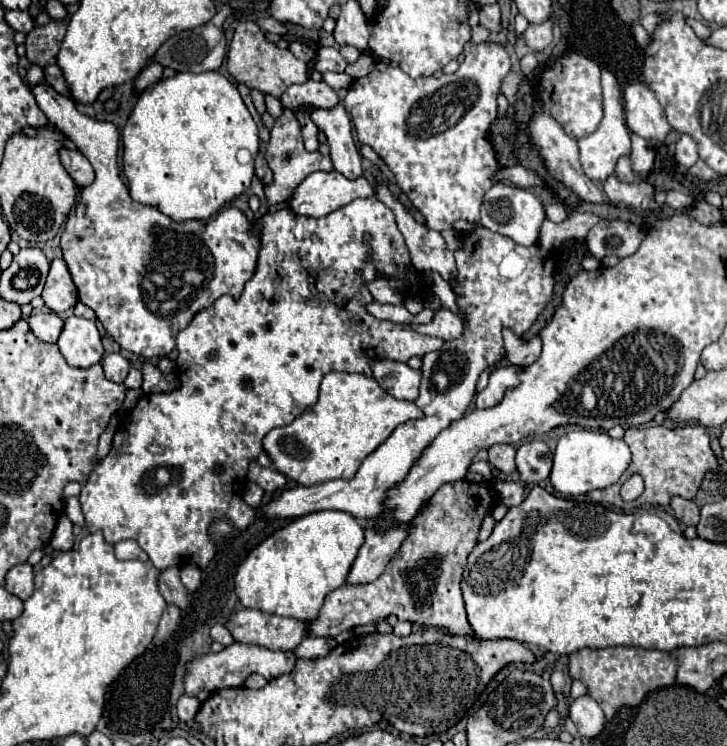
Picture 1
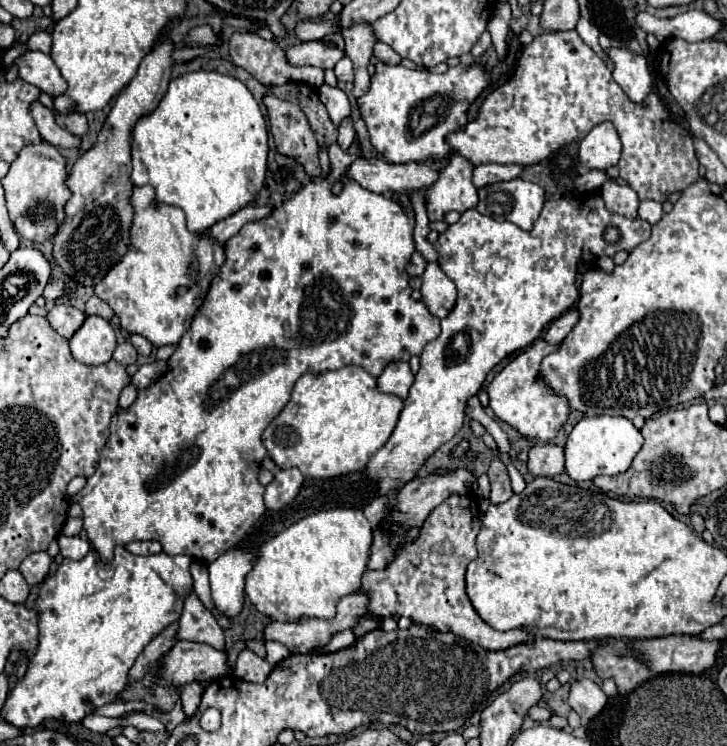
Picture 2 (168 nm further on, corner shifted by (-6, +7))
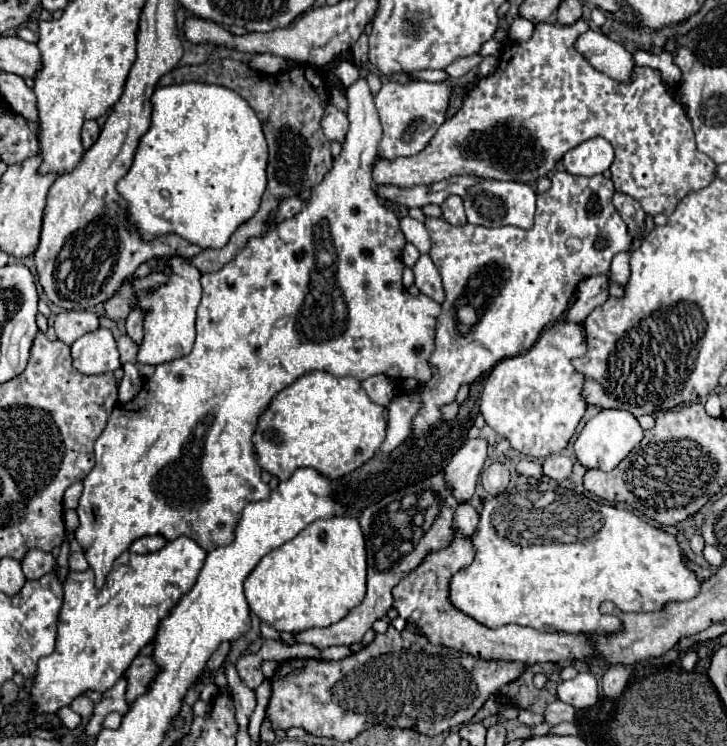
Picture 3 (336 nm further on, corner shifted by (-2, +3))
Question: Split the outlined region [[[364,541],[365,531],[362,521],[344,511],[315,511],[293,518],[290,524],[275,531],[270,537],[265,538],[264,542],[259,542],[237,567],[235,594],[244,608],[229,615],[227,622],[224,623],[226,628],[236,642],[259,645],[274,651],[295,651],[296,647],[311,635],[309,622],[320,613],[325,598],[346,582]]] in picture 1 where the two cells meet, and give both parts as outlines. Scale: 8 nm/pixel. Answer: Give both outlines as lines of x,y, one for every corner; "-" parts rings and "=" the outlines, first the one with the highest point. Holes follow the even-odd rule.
315,511
293,518
290,524
259,542
237,567
237,599
247,609
311,622
328,594
346,582
364,541
362,521
344,511
=
243,608
233,611
224,623
236,642
259,645
274,651
295,651
309,632
309,621

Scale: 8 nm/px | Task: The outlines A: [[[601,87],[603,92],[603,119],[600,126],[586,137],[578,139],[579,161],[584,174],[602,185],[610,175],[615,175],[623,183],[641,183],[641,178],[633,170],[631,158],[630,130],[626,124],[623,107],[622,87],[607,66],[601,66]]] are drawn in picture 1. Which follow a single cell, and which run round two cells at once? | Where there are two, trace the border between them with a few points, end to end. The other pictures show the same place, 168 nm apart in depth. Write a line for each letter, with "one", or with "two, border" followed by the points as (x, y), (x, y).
A: two, border (630, 154), (622, 155), (615, 162), (614, 173)

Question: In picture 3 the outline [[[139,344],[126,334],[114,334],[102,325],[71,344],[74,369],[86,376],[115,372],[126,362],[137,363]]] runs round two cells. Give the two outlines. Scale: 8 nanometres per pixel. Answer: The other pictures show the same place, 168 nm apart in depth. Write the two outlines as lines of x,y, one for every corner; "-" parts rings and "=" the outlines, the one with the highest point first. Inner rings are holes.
106,325
87,332
71,344
74,369
86,376
115,372
121,368
116,334
112,336
=
118,334
116,339
121,365
124,365
126,362
137,363
136,358
139,344
136,344
136,342
126,334

